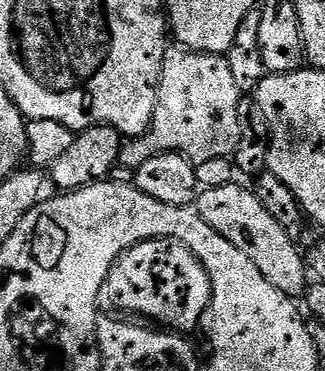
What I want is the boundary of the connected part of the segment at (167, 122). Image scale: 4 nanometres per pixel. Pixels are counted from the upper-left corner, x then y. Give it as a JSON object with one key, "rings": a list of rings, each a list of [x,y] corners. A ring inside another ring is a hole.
{"rings":[[[183,47],[165,48],[164,62],[160,72],[160,86],[156,89],[156,110],[152,116],[152,125],[147,133],[129,140],[126,145],[127,168],[134,171],[146,163],[146,159],[154,159],[154,155],[163,153],[180,153],[193,163],[219,157],[231,158],[238,147],[240,128],[238,127],[238,107],[242,91],[238,83],[234,83],[234,75],[230,72],[227,56],[219,53],[195,53],[193,49]]]}

